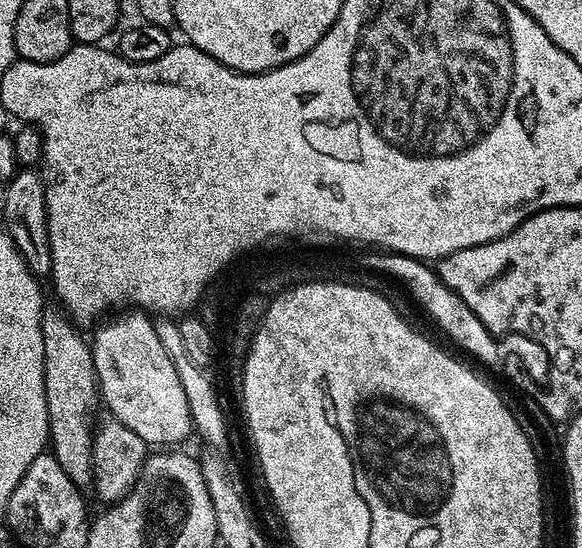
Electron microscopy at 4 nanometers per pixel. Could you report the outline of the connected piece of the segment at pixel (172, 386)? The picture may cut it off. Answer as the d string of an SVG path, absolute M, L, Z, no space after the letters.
M122 311L115 317L118 317L115 321L103 320L97 326L99 329L95 331L94 337L92 336L94 375L98 379L101 404L110 408L109 416L113 420L124 423L128 431L136 431L136 435L140 435L147 446L177 446L174 445L177 441L184 440L192 433L188 399L184 395L184 387L180 387L180 375L176 375L176 367L156 335L154 321L145 312Z

